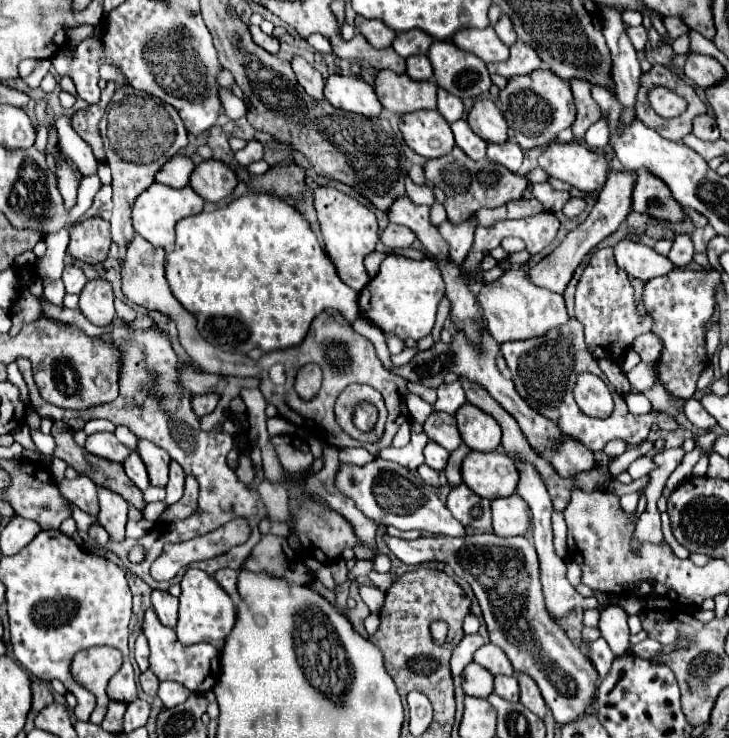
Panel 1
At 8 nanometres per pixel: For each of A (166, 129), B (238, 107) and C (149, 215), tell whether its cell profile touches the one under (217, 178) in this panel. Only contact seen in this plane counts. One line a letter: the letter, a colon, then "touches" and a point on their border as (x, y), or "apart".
A: apart
B: apart
C: touches (197, 194)

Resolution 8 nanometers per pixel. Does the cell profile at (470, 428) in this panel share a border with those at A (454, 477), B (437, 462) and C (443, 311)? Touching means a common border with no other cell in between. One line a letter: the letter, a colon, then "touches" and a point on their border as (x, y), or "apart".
A: touches (467, 446)
B: apart
C: apart

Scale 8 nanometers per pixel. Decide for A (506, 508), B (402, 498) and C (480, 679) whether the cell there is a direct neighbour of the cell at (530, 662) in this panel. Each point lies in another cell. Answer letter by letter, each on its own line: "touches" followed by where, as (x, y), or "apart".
A: touches (506, 537)
B: touches (445, 535)
C: apart

